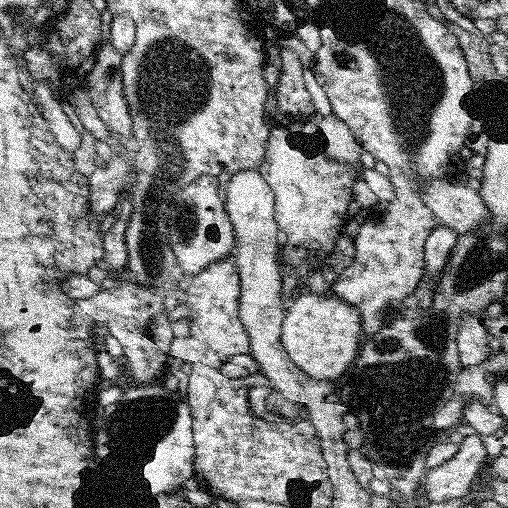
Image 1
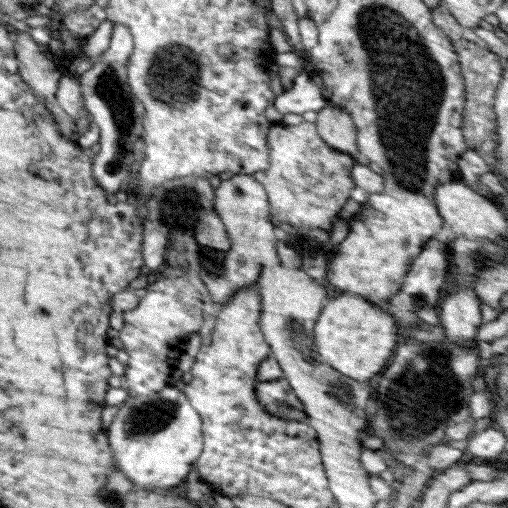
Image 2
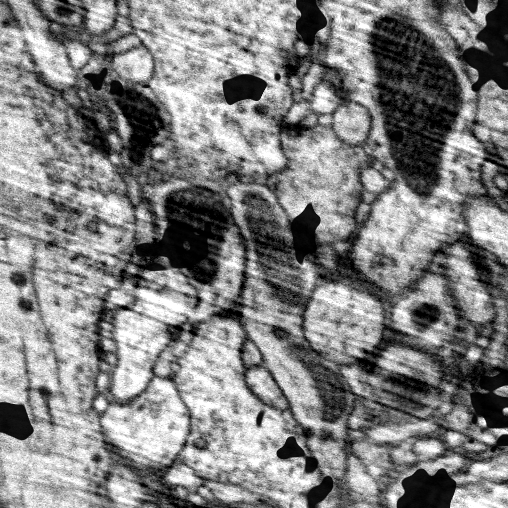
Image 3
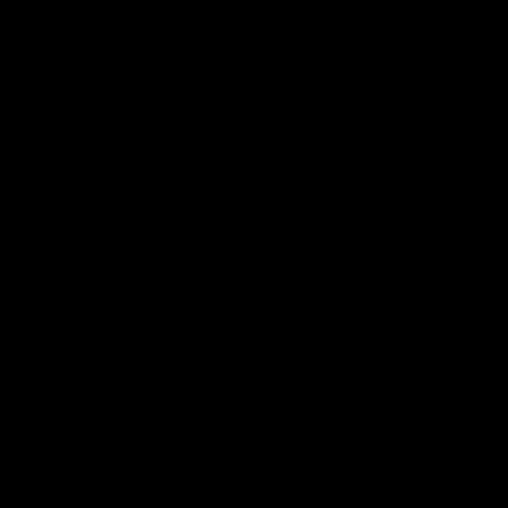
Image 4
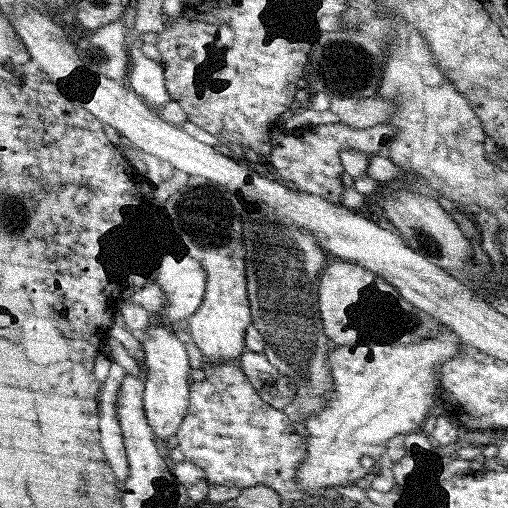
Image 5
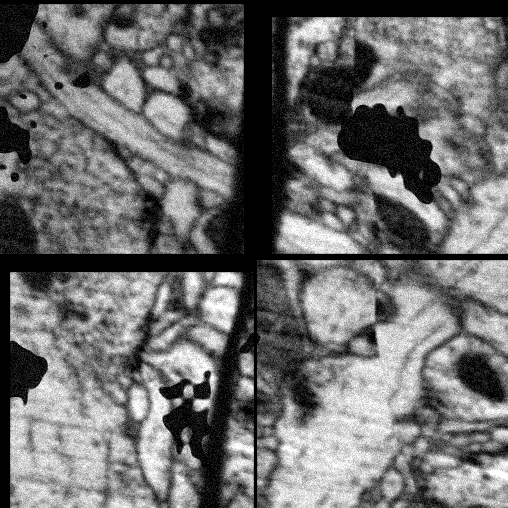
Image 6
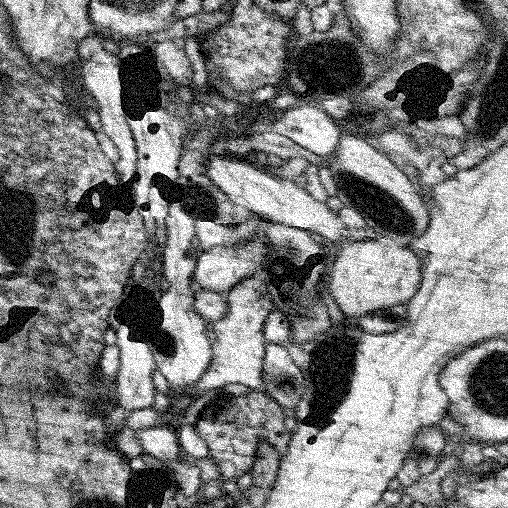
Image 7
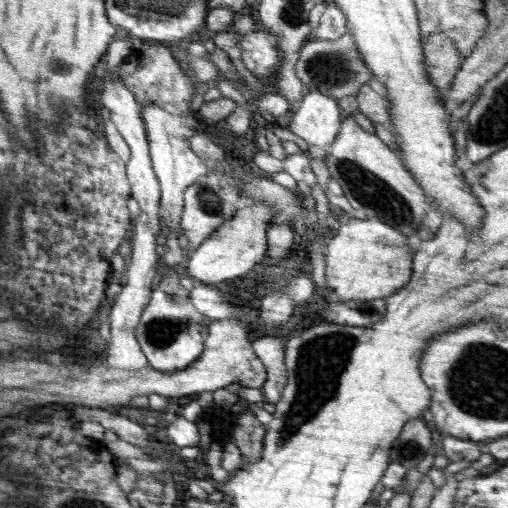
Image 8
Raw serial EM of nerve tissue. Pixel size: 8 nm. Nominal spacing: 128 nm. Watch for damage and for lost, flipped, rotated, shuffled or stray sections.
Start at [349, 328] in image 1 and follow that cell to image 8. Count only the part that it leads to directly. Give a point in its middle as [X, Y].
[368, 259]

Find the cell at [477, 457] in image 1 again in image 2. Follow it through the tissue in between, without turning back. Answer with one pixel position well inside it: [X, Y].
[434, 501]

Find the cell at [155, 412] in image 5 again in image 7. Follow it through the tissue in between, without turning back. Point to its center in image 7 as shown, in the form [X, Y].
[178, 336]

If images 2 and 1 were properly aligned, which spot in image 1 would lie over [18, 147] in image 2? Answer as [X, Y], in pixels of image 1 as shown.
[22, 149]

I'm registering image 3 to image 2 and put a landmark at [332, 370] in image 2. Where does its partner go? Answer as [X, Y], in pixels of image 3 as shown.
[316, 364]

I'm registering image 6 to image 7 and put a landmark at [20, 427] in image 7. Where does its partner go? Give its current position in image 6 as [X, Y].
[41, 460]

